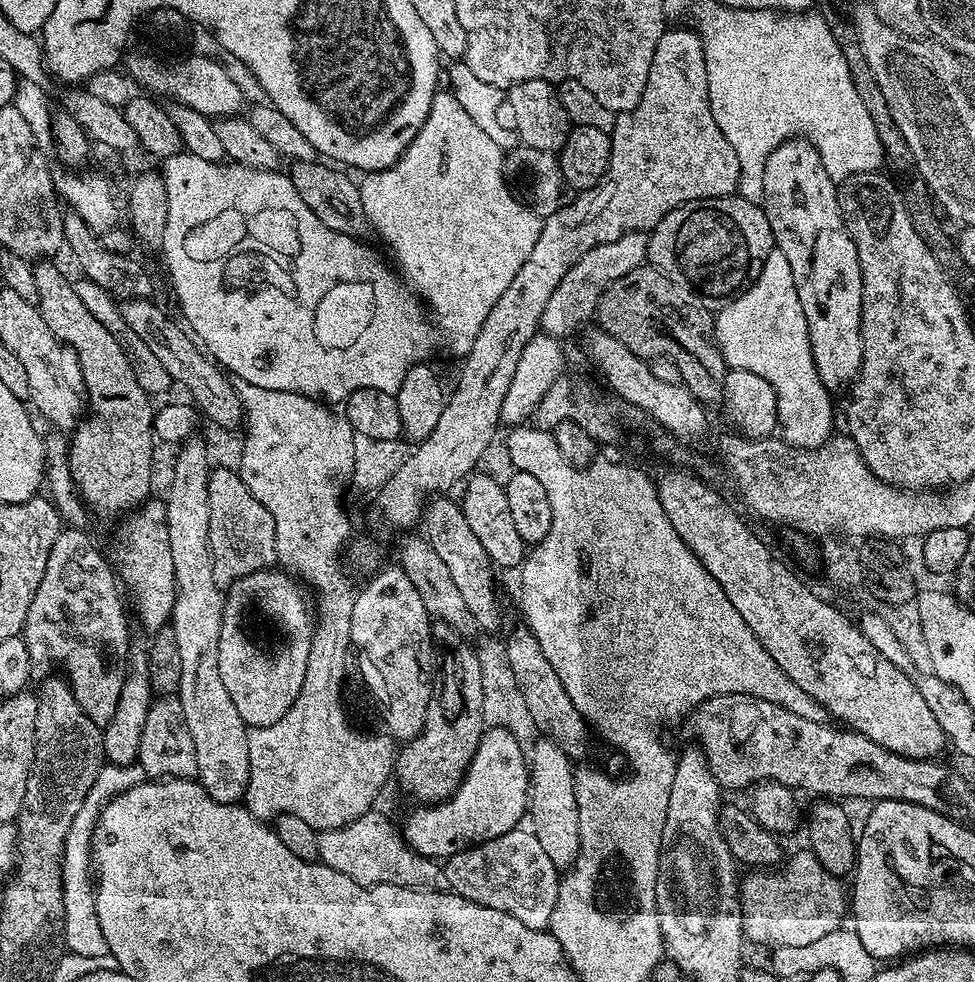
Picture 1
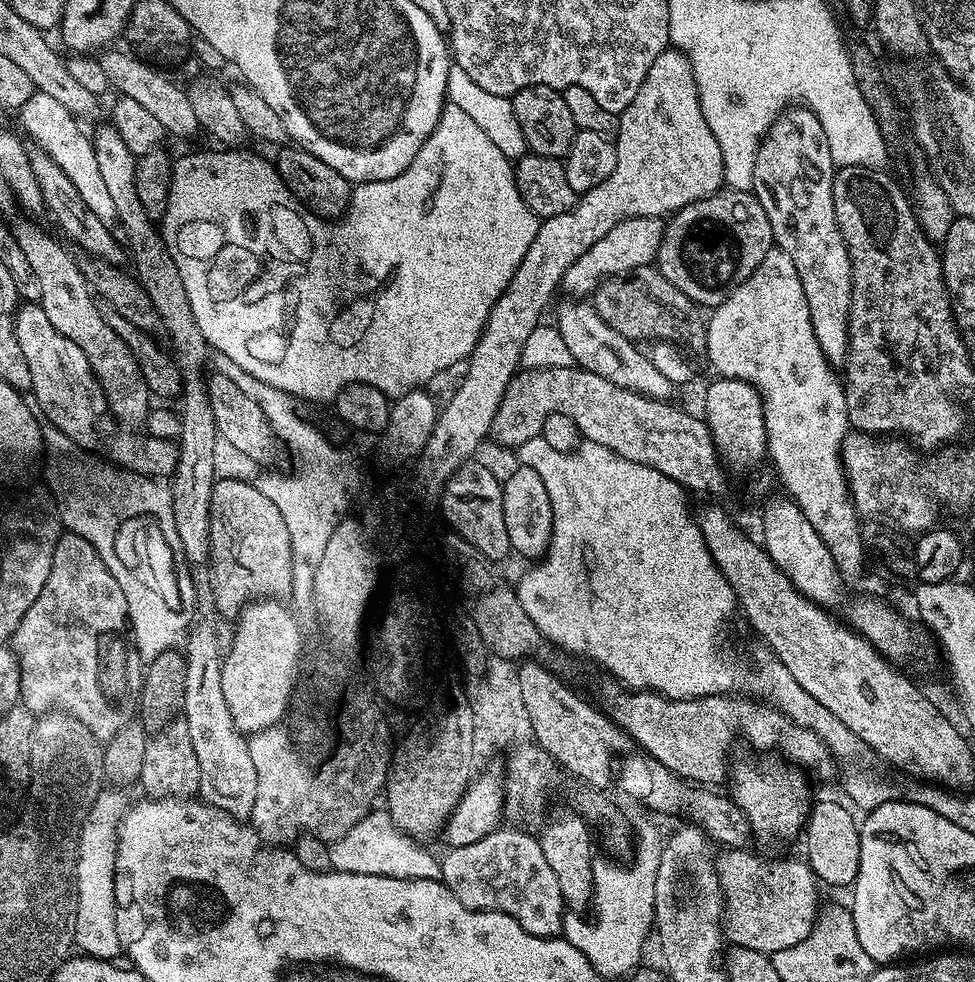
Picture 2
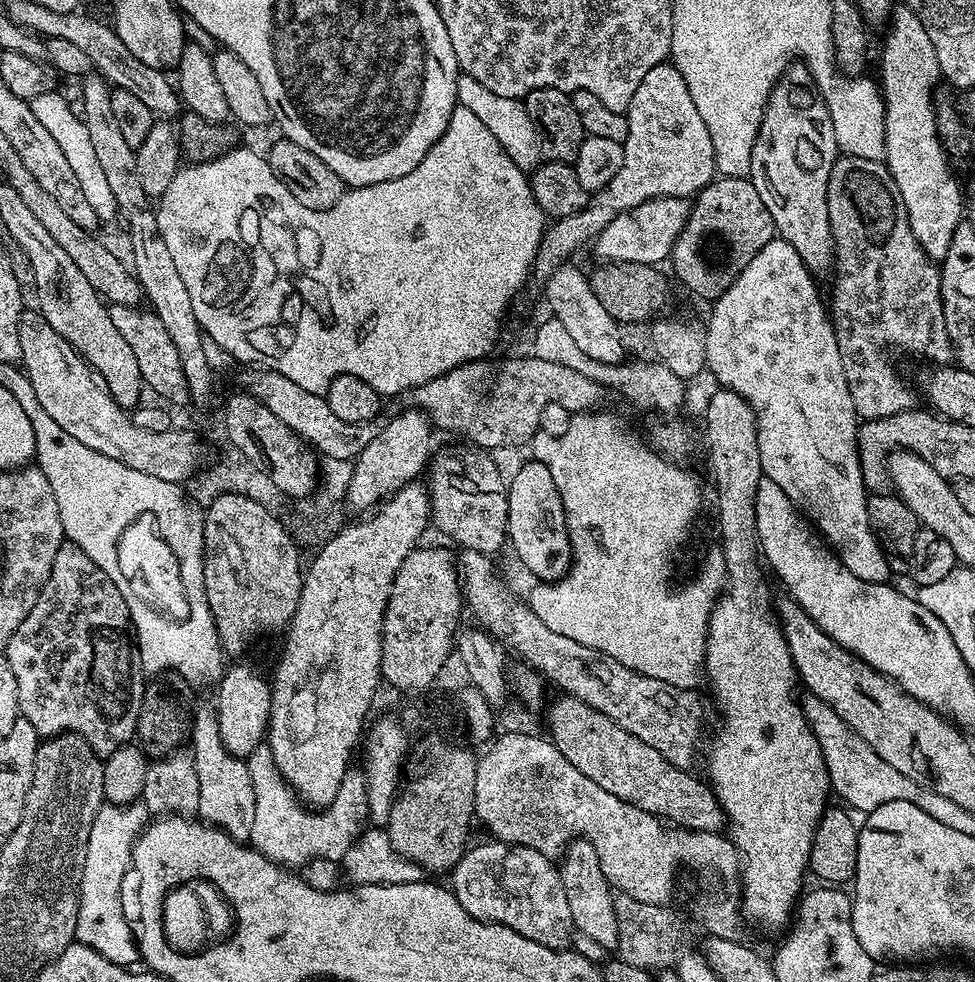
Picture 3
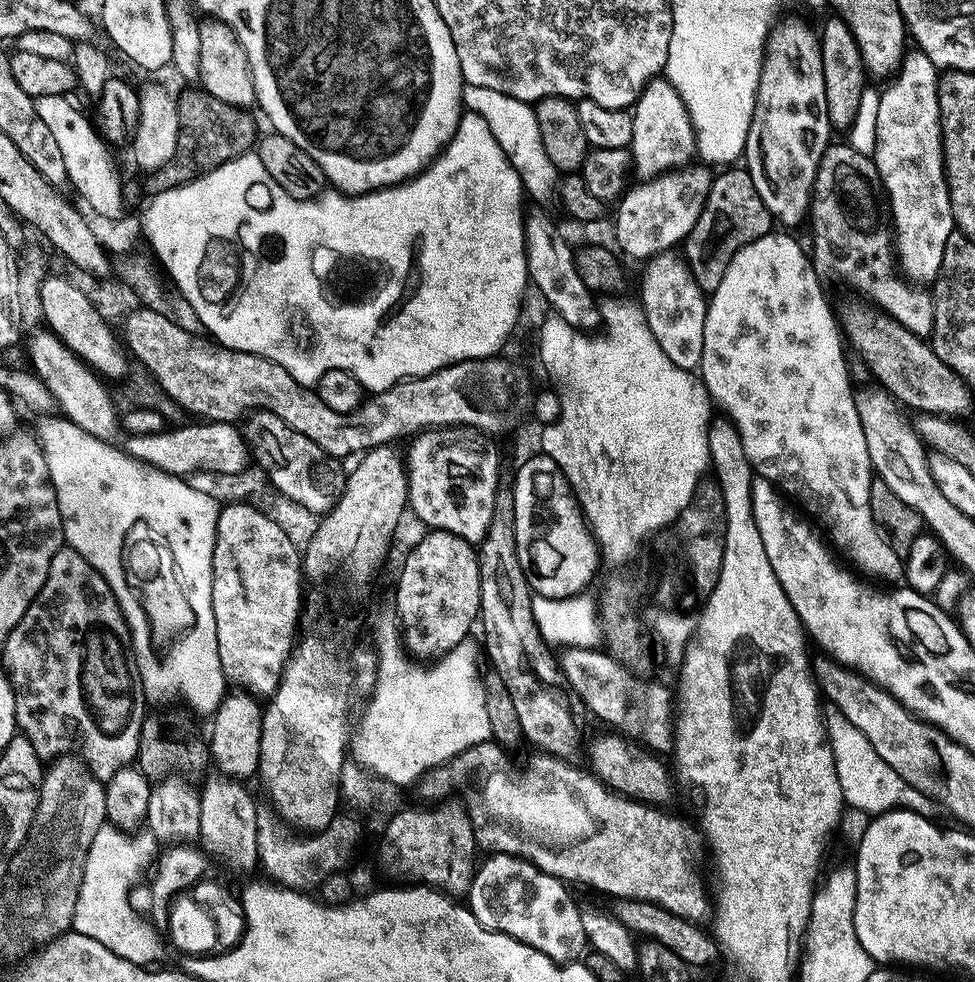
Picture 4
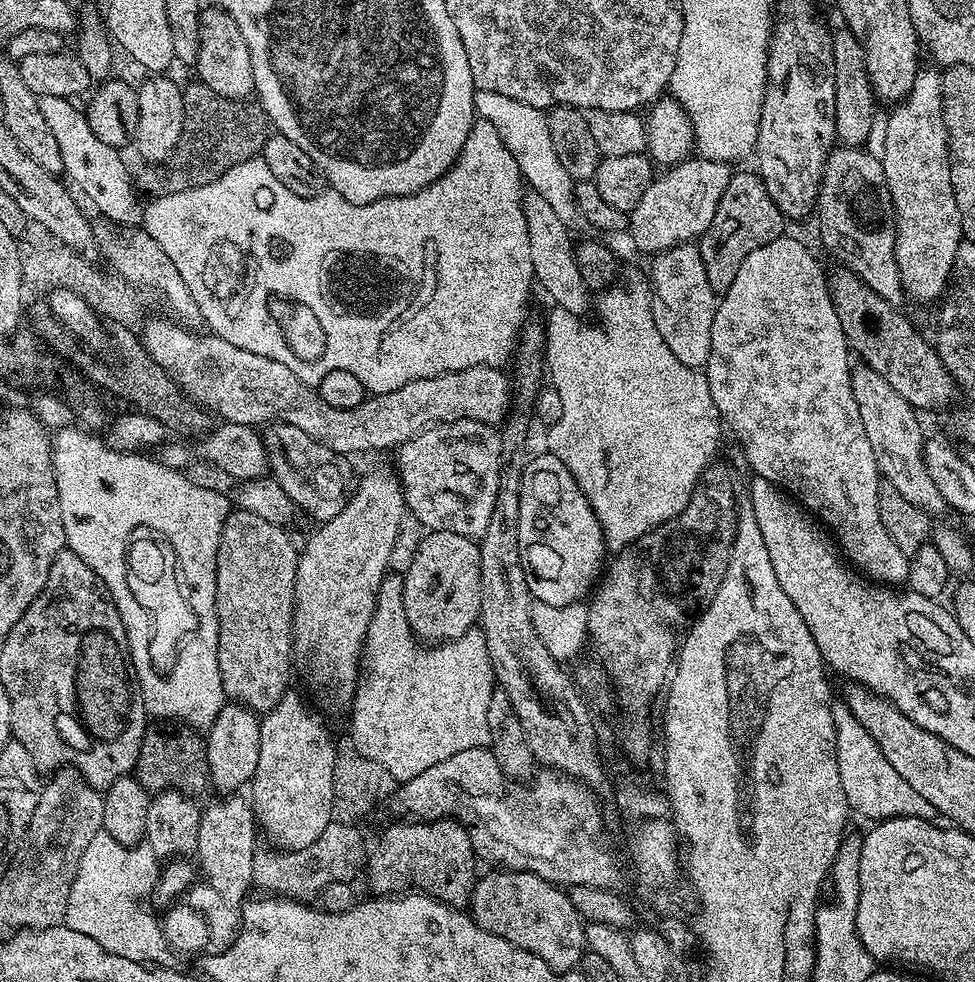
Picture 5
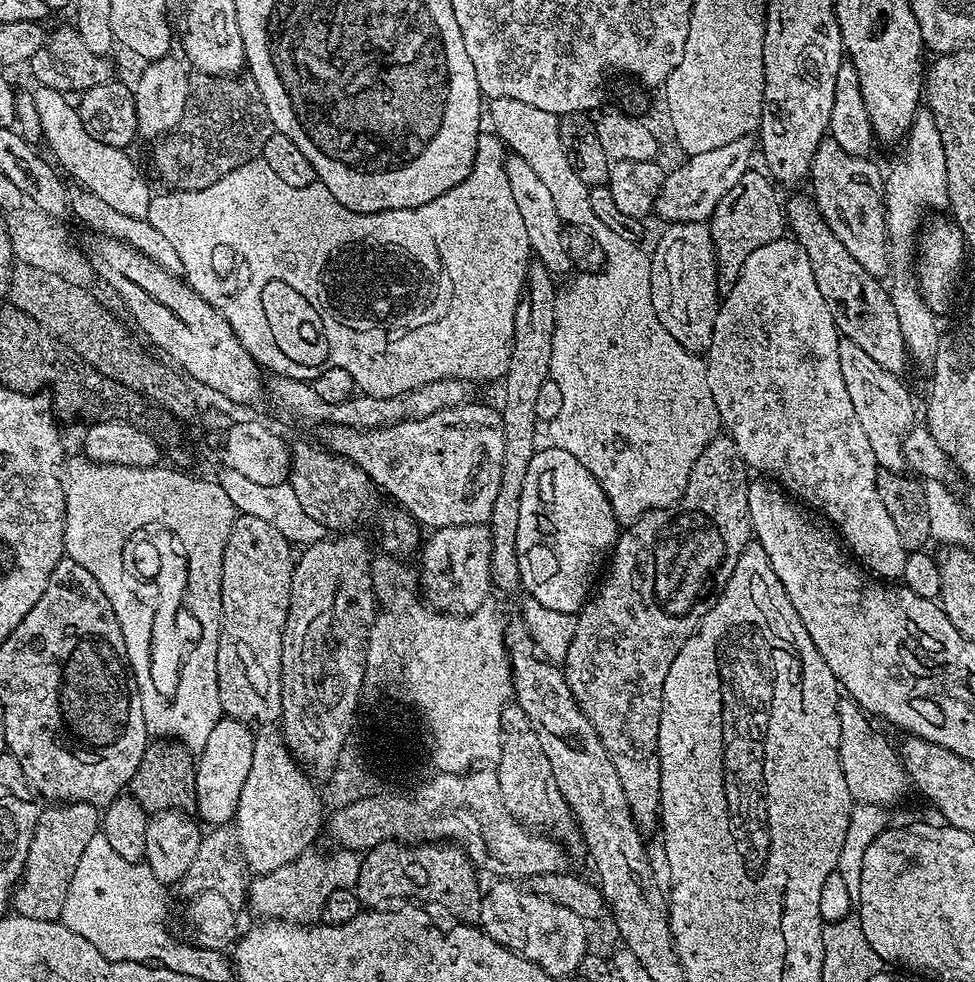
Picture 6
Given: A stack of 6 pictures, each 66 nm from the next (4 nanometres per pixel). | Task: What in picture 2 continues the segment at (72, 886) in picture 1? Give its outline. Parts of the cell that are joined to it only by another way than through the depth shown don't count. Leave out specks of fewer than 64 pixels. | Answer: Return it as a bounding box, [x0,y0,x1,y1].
[75,786,124,962]

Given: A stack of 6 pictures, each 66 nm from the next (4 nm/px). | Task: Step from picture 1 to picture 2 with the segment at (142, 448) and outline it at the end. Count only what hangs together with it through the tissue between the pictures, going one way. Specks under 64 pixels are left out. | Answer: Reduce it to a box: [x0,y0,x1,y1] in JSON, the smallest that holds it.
[10,223,150,425]

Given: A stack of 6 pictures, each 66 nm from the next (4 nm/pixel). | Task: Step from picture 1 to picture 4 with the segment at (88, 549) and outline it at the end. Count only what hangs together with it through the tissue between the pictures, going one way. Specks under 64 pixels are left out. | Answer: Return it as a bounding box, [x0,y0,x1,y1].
[2,546,146,782]

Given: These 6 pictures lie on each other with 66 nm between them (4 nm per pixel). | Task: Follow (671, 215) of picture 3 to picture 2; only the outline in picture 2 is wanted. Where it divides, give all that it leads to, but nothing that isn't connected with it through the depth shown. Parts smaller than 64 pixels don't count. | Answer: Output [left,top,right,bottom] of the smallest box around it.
[562,216,665,298]

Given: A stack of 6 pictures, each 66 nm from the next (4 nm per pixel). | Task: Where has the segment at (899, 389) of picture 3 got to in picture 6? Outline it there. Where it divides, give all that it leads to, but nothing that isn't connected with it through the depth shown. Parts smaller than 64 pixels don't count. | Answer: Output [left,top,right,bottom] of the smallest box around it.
[810,138,890,278]

